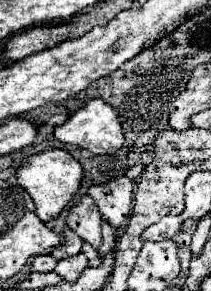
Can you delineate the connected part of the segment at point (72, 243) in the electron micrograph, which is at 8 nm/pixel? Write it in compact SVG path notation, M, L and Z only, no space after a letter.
M64 228L64 242L62 242L60 248L56 248L56 250L52 252L52 256L54 256L56 260L64 260L64 258L68 258L68 256L78 254L80 248L82 248L82 240L80 240L70 228Z

